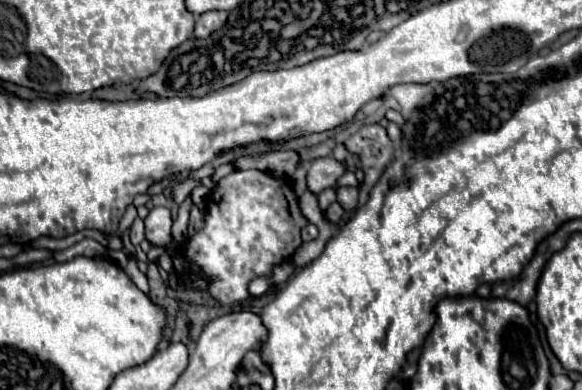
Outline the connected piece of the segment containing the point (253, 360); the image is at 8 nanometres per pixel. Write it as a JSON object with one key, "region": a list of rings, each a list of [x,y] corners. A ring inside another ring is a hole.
{"region":[[[256,349],[248,351],[248,355],[244,355],[244,369],[258,369],[262,373],[270,371],[270,367],[264,363],[264,359],[260,359],[260,351],[256,351]]]}

